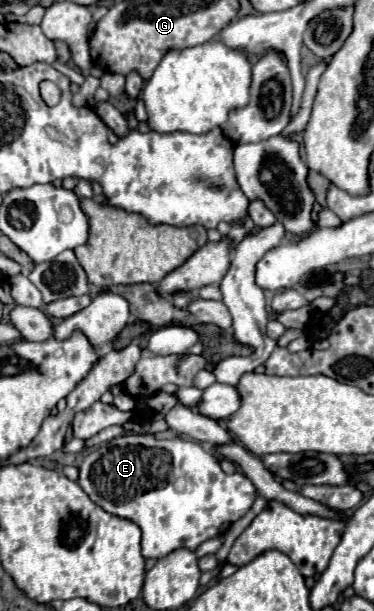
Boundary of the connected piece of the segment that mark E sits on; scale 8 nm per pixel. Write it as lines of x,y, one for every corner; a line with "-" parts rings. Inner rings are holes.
122,435
108,443
102,443
98,449
88,453
80,465
80,487
84,493
98,503
104,511
130,519
142,529
142,555
146,559
162,559
174,549
186,547
196,549
202,541
222,535
236,519
240,519
254,503
256,489
244,473
236,471
232,475
220,469
220,463
214,455
206,453
200,443
186,441
180,437
174,439
156,439
154,435

